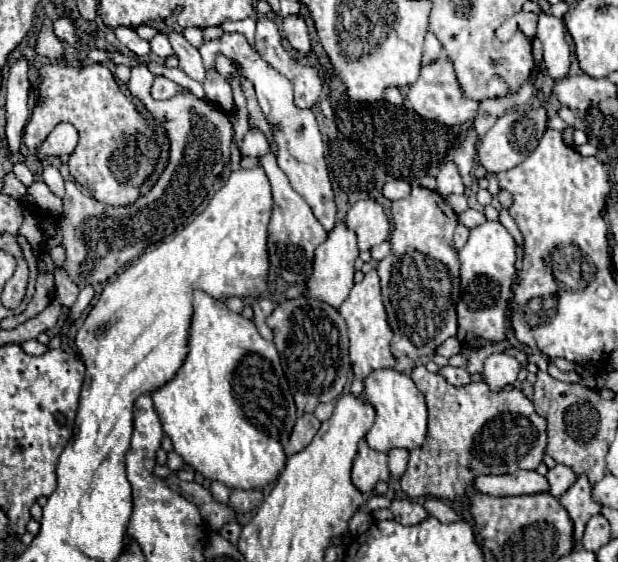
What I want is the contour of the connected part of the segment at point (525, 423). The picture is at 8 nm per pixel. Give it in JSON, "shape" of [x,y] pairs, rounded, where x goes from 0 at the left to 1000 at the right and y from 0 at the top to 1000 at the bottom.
{"shape":[[[673,651],[663,665],[676,694],[686,701],[693,719],[693,772],[689,786],[680,797],[663,801],[663,822],[647,851],[650,872],[663,886],[676,883],[706,883],[722,890],[751,890],[754,879],[764,875],[764,851],[780,843],[832,843],[841,833],[867,836],[877,822],[880,797],[883,797],[883,747],[864,733],[861,715],[841,698],[841,690],[832,694],[812,694],[812,698],[793,698],[786,680],[761,680],[754,687],[731,687],[725,683],[712,665],[693,662],[686,651]]]}

